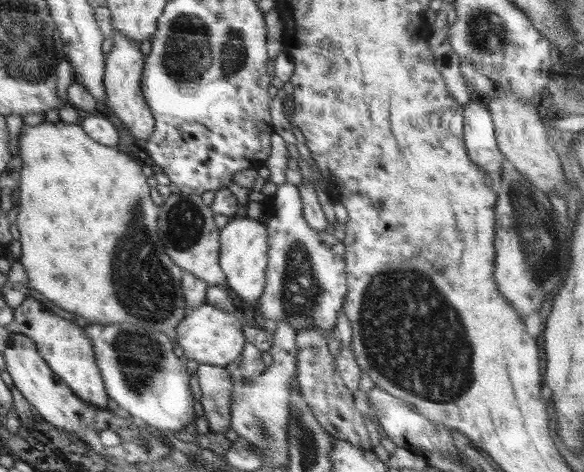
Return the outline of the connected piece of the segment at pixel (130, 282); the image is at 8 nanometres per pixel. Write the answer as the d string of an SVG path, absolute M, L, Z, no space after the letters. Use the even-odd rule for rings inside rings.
M42 122L41 124L35 125L34 127L23 127L20 132L20 138L19 138L19 148L20 148L20 154L22 158L22 170L20 172L20 193L19 193L19 205L22 205L20 207L20 210L18 212L16 225L18 226L19 232L20 232L20 238L19 241L21 243L21 257L18 259L22 265L24 266L24 269L26 271L26 275L29 279L28 286L30 289L38 291L40 295L44 295L46 299L49 299L52 301L52 303L58 305L58 307L62 308L63 310L66 310L68 312L72 312L73 314L78 315L79 317L84 318L87 322L90 322L90 324L102 324L102 326L106 325L112 325L112 324L132 324L134 326L138 326L140 328L147 327L147 329L152 330L154 333L168 333L170 331L173 331L174 328L177 328L177 326L185 319L184 318L184 309L186 307L185 305L185 297L183 296L183 293L181 291L181 279L184 275L184 270L181 267L178 267L176 263L174 263L169 257L168 254L165 252L165 247L163 246L163 242L161 241L160 232L156 231L156 221L159 214L159 208L152 202L152 198L150 197L150 185L147 184L148 181L146 180L147 177L144 176L142 173L142 168L138 161L134 160L133 157L128 156L128 154L125 154L124 152L121 152L120 150L117 150L114 146L107 146L102 145L101 143L98 143L97 141L94 141L89 135L86 135L86 132L82 129L81 125L78 124L67 124L66 122Z

